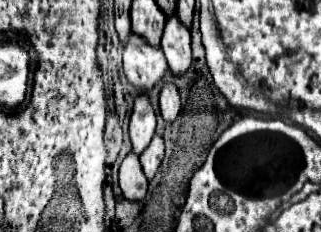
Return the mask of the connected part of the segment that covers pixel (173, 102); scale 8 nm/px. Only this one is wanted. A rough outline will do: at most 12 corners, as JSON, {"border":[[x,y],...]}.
{"border":[[163,82],[159,92],[161,116],[169,122],[181,112],[179,90]]}

